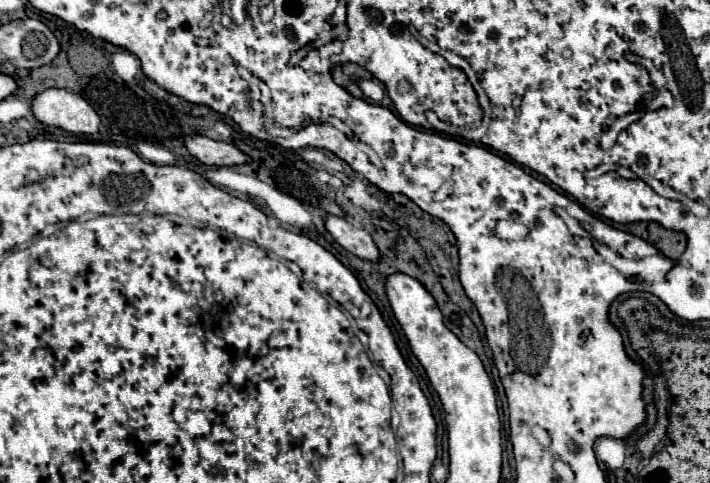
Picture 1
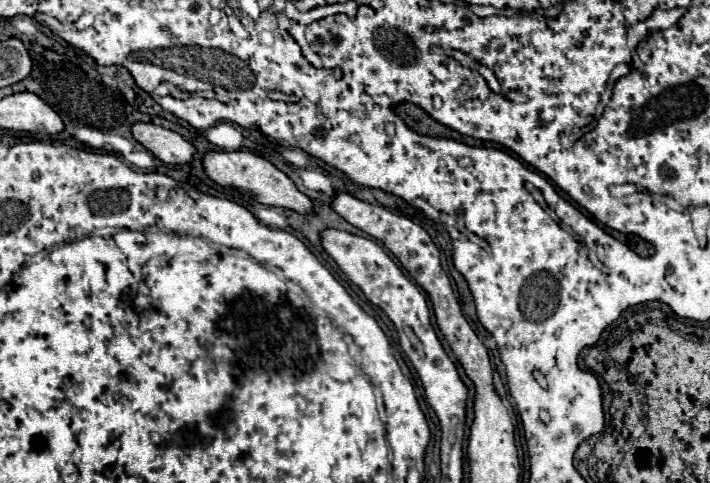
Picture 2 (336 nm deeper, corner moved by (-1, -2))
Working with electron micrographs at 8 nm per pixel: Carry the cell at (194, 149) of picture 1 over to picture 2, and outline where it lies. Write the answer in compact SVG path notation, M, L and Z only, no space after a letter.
M136 122L130 126L130 134L136 142L140 142L146 150L150 150L166 164L186 164L194 156L194 146L190 142L162 126Z

